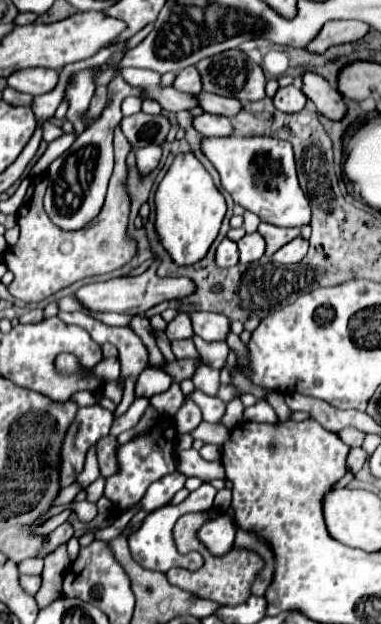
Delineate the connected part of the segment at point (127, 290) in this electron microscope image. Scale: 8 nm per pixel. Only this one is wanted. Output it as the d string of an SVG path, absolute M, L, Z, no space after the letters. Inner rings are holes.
M156 259L148 271L144 271L138 277L118 277L104 283L90 283L76 291L76 299L82 301L90 311L114 311L114 313L132 313L132 311L148 311L150 307L172 301L172 299L184 299L196 291L196 285L188 277L158 277L156 267L160 259Z

